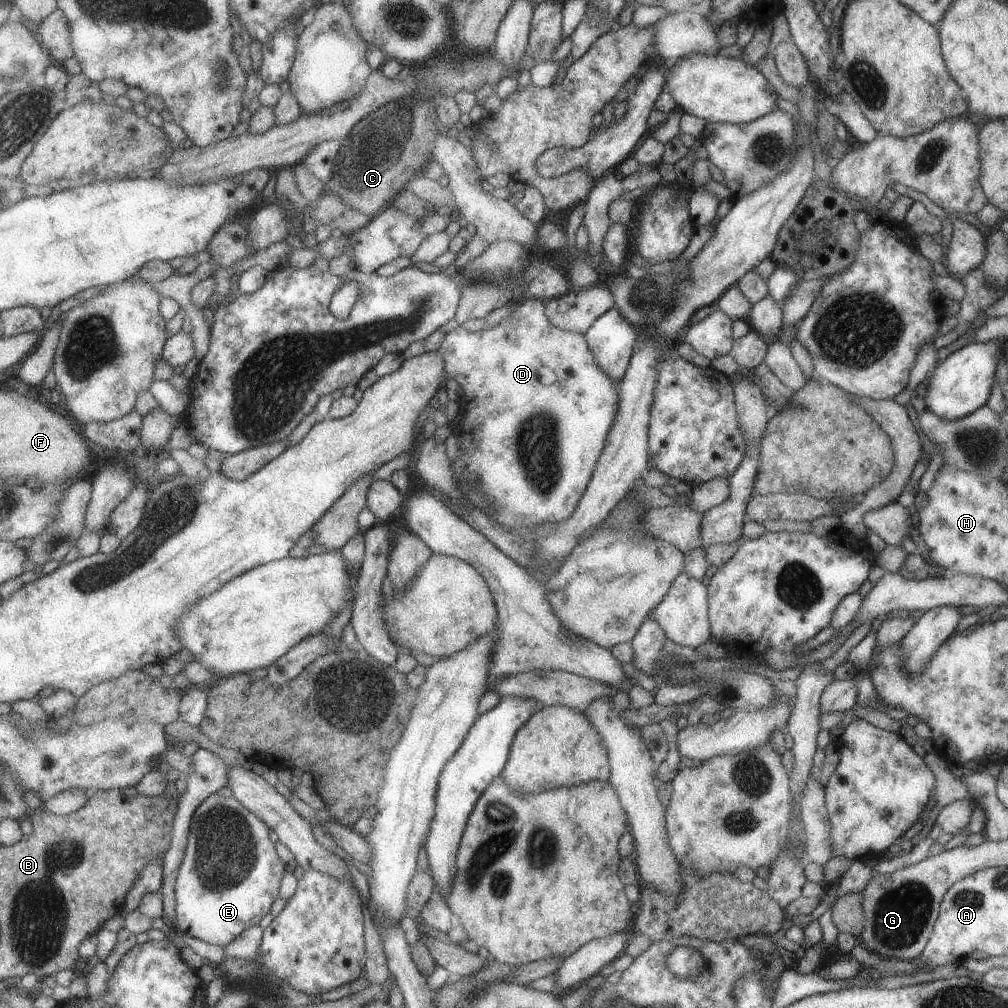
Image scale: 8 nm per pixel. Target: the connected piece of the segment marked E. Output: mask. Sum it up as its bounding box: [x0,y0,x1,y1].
[176,793,288,950]

